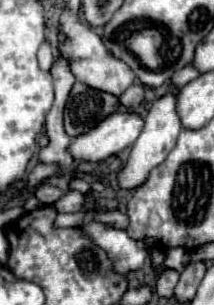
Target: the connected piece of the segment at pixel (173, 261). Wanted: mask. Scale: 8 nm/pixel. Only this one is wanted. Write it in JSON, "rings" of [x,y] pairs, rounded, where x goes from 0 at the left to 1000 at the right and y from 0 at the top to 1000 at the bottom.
{"rings":[[[785,816],[776,843],[757,856],[757,875],[794,875],[794,882],[850,889],[879,856],[888,856],[888,836],[879,836],[869,816]]]}

